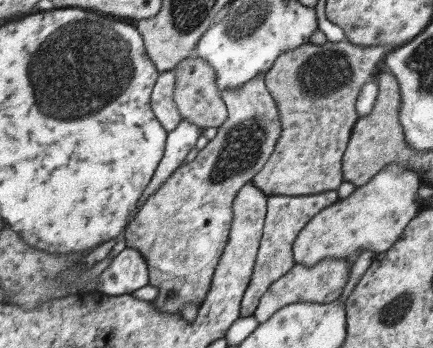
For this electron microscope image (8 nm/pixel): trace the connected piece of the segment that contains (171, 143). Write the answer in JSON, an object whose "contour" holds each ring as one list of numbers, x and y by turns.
{"contour":[[183,120,172,132,167,133,164,156,162,156,162,160,160,160,147,190,142,192,142,196,138,198,138,204,136,204,134,212,128,216,126,226,134,220,134,215,138,213,140,205,146,202,150,193,154,193,160,186,163,186,163,183,174,173,174,169,178,168,178,165,184,161,188,152,195,147,203,131,204,128,188,120]]}

